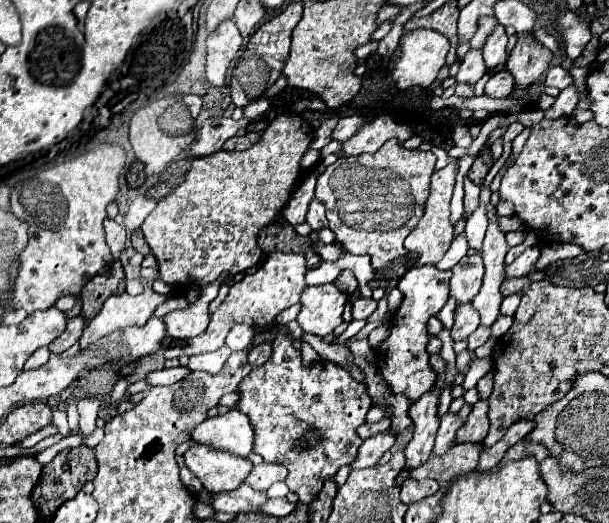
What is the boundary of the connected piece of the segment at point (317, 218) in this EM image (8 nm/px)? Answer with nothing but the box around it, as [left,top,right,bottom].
[305,199,327,231]

